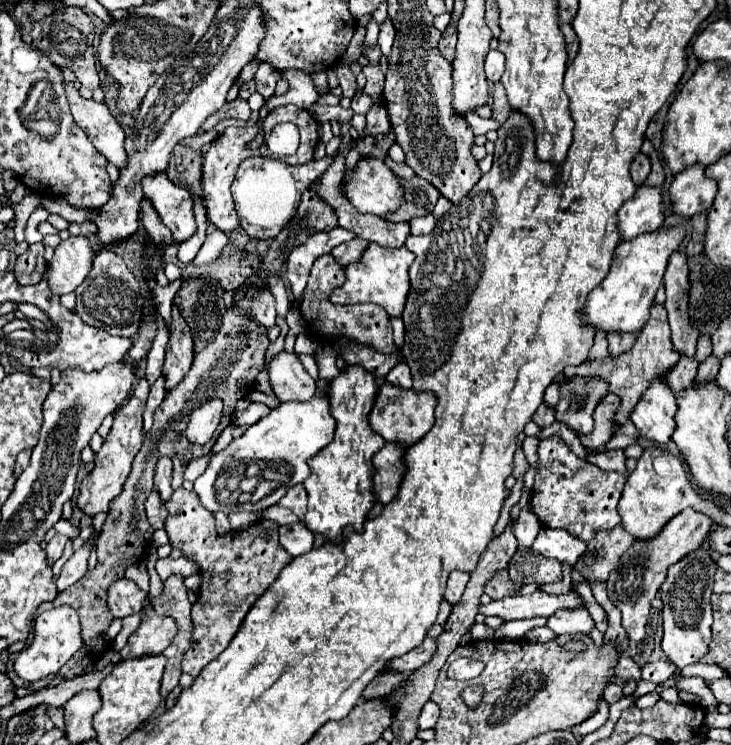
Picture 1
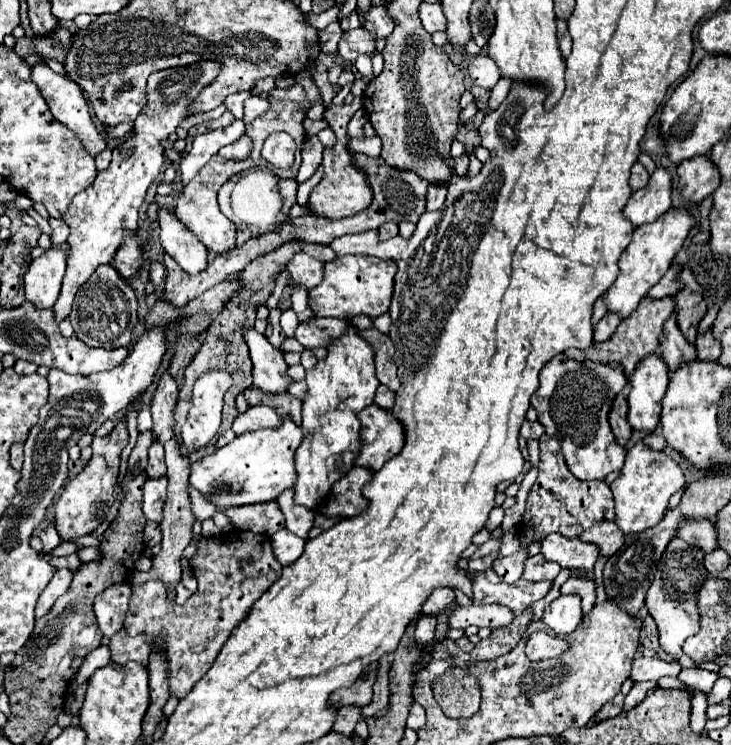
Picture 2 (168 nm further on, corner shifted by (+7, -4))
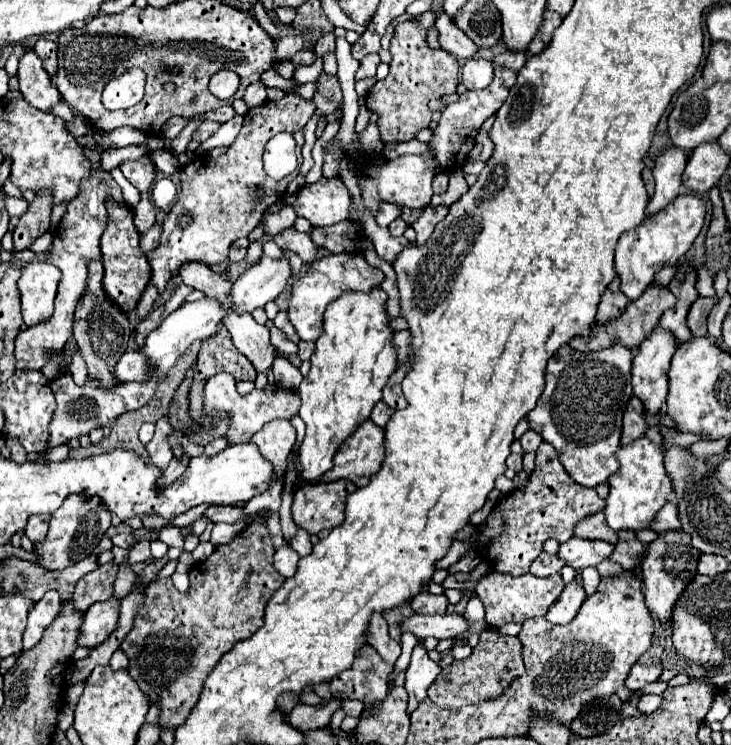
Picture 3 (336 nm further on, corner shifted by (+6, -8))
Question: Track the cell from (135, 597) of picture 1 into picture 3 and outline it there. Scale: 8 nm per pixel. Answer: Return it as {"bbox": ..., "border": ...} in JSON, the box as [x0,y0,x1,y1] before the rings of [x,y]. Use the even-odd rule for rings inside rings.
{"bbox":[78,597,120,647],"border":[[[112,597],[104,603],[94,603],[84,617],[82,625],[82,635],[78,639],[78,645],[88,645],[88,647],[98,647],[112,635],[116,629],[116,619],[120,615],[120,599]]]}

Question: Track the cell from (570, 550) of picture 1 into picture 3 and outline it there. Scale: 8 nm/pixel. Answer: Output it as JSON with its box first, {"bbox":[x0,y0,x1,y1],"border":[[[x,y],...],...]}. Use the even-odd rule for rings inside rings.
{"bbox":[558,537,614,571],"border":[[[572,537],[570,541],[560,543],[558,557],[564,559],[566,565],[580,571],[584,567],[596,567],[598,563],[608,559],[612,549],[614,549],[614,545],[610,545],[606,541],[584,541],[584,539]]]}

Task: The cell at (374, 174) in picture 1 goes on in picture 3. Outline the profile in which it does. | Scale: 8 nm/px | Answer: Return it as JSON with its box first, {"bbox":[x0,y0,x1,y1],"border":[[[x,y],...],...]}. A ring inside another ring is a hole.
{"bbox":[294,179,352,227],"border":[[[320,179],[298,191],[294,211],[306,217],[312,227],[330,227],[348,219],[352,197],[342,179]]]}

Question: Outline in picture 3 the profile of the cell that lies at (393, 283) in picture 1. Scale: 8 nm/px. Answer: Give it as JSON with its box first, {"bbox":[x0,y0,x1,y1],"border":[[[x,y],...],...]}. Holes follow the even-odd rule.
{"bbox":[290,253,384,341],"border":[[[336,253],[328,255],[322,259],[316,259],[304,277],[300,277],[294,283],[292,289],[292,299],[290,299],[290,321],[300,335],[302,341],[316,341],[322,335],[322,321],[324,321],[324,311],[326,307],[336,301],[342,293],[348,291],[360,291],[368,293],[374,287],[380,287],[384,281],[384,273],[372,265],[362,255],[348,255],[348,253]]]}

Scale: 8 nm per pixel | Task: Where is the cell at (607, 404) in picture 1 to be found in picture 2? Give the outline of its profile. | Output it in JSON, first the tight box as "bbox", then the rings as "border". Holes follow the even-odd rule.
{"bbox":[609,395,631,447],"border":[[[619,395],[613,403],[613,409],[611,409],[611,415],[609,415],[609,423],[611,423],[611,429],[613,429],[613,435],[615,435],[615,441],[625,447],[631,439],[631,425],[627,421],[627,411],[629,411],[629,405],[627,405],[627,399],[625,395]]]}

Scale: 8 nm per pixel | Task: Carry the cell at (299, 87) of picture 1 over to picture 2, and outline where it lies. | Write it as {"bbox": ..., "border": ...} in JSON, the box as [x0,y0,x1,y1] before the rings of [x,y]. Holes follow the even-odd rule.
{"bbox":[243,97,267,123],"border":[[[249,97],[245,101],[245,115],[243,121],[251,123],[251,119],[257,119],[259,115],[263,115],[263,111],[267,111],[267,101],[261,97]]]}

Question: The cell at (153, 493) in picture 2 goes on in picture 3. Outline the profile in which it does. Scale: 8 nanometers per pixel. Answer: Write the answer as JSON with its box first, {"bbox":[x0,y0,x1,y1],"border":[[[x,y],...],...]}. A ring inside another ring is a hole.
{"bbox":[158,455,188,487],"border":[[[184,455],[184,459],[182,459],[182,461],[172,459],[172,461],[170,461],[170,465],[168,465],[168,469],[166,469],[166,471],[162,473],[162,477],[158,479],[160,487],[168,487],[174,479],[178,479],[178,477],[184,473],[186,465],[188,465],[188,455]]]}

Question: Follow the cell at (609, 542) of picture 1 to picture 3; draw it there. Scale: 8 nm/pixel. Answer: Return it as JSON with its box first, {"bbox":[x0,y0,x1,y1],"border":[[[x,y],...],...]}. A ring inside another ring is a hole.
{"bbox":[574,513,618,545],"border":[[[596,513],[596,515],[582,519],[576,525],[574,535],[580,537],[580,539],[600,539],[600,541],[606,541],[606,543],[612,543],[612,545],[618,543],[618,533],[608,527],[604,513]]]}

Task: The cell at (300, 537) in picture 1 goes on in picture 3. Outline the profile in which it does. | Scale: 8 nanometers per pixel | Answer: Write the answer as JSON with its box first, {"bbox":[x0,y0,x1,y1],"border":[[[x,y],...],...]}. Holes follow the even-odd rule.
{"bbox":[274,543,300,577],"border":[[[288,543],[278,547],[274,553],[274,567],[284,577],[292,577],[296,573],[298,561],[300,561],[300,557],[296,555],[296,551],[292,551],[292,547]]]}

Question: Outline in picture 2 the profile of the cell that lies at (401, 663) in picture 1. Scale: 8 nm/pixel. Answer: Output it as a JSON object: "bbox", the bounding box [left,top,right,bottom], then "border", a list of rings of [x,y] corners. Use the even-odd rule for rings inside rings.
{"bbox":[331,671,375,707],"border":[[[375,671],[371,673],[371,679],[357,679],[351,687],[339,689],[331,695],[331,705],[333,707],[345,707],[345,705],[353,705],[353,707],[365,707],[371,703],[373,697],[373,683],[375,683]]]}

